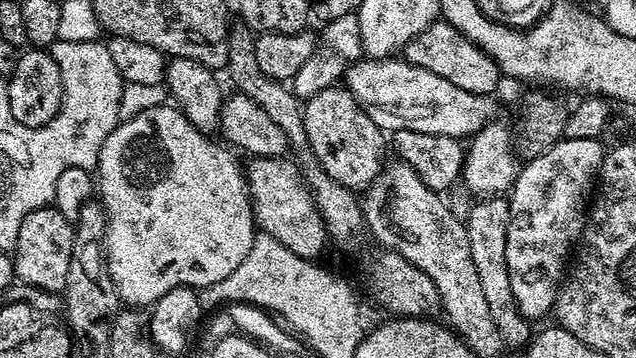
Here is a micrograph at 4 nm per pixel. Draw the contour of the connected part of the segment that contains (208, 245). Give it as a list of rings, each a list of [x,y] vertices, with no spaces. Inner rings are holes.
[[[175,105],[148,106],[145,110],[137,112],[133,118],[125,117],[120,125],[115,126],[106,136],[106,140],[100,149],[100,160],[98,163],[98,198],[103,202],[104,210],[108,213],[108,231],[106,232],[106,257],[108,259],[107,277],[114,284],[117,296],[121,303],[132,308],[148,308],[157,302],[170,288],[179,286],[191,286],[203,288],[210,284],[218,284],[218,280],[226,280],[242,260],[246,260],[246,252],[250,252],[252,242],[258,233],[258,227],[252,216],[252,202],[248,199],[248,184],[245,171],[242,166],[232,159],[233,151],[223,145],[215,146],[209,135],[196,130],[194,124]]]

